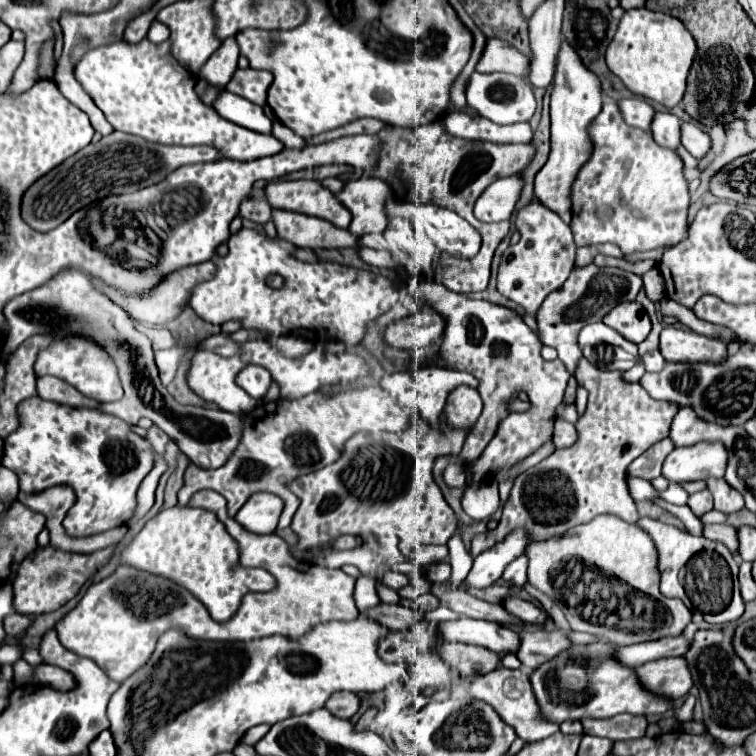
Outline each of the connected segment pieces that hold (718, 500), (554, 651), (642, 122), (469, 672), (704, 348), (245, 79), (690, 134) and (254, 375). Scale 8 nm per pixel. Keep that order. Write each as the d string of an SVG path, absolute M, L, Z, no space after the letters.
M708 478L706 484L714 496L714 508L716 510L730 514L730 512L738 512L744 508L742 494L738 494L738 490L730 488L730 484L726 484L724 478Z
M560 630L532 632L532 634L524 632L520 636L522 642L516 656L530 670L540 668L546 660L552 660L554 656L558 656L558 652L564 652L566 648L572 646L572 642Z
M628 98L628 100L620 100L618 106L620 106L620 112L622 112L626 124L636 126L640 130L650 130L650 124L656 116L656 110L646 100Z
M446 642L438 648L438 654L456 668L462 676L474 676L474 674L488 674L498 668L500 656L490 652L482 646L472 644L460 644L460 642Z
M666 326L660 334L660 352L668 362L714 362L726 360L726 342Z
M236 70L228 90L258 106L266 104L266 92L272 84L272 74L266 70Z
M682 124L682 146L696 158L702 160L710 152L710 136L694 124Z
M248 366L236 376L236 384L244 388L252 398L262 400L266 396L266 390L270 390L272 376L262 366Z

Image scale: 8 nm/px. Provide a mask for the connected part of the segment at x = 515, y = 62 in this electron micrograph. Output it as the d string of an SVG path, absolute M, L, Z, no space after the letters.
M488 38L484 54L476 66L476 72L508 72L514 76L526 78L530 72L530 58L516 50L512 44L506 40L498 38Z

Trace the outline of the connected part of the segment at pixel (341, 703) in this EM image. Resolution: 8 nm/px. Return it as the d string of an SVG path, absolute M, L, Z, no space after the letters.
M338 692L326 702L326 708L334 716L348 720L360 710L360 698L356 694L350 694L350 692Z

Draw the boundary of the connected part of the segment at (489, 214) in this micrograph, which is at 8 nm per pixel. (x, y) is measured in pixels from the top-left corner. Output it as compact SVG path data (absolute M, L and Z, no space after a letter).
M522 174L498 178L476 200L476 206L474 206L476 218L482 222L508 220L516 208L516 202L520 200L522 188L524 188Z

